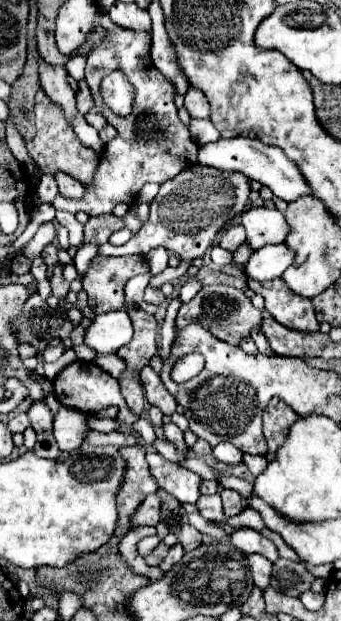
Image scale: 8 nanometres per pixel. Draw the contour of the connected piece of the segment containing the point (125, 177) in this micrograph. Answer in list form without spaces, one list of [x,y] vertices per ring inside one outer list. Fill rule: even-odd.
[[[111,20],[101,26],[105,28],[107,38],[101,40],[101,44],[97,44],[95,50],[88,55],[85,80],[93,92],[95,102],[103,108],[105,120],[117,128],[117,136],[105,144],[105,150],[97,164],[93,182],[85,186],[83,198],[67,200],[63,196],[57,196],[53,202],[57,210],[67,210],[73,214],[79,210],[85,210],[91,216],[109,214],[121,202],[131,204],[137,200],[137,194],[143,184],[147,182],[163,184],[171,180],[175,174],[179,174],[181,170],[195,166],[197,150],[199,150],[199,144],[191,140],[189,130],[183,126],[183,122],[177,116],[177,108],[173,104],[173,84],[153,66],[153,60],[149,54],[151,50],[149,34],[123,30],[111,24]],[[115,70],[123,72],[125,78],[135,88],[135,110],[137,112],[131,112],[129,116],[117,116],[115,112],[111,112],[111,108],[101,98],[99,84],[103,76]]]

